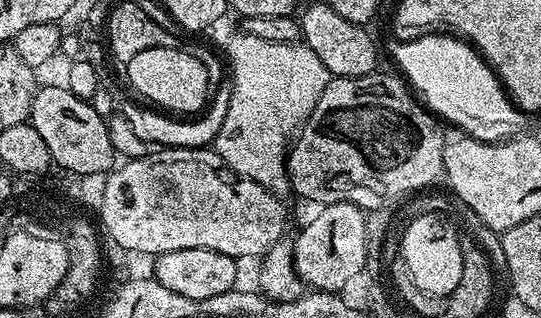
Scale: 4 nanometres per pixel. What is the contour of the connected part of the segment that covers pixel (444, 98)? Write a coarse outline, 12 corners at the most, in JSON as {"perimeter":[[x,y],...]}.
{"perimeter":[[443,33],[388,50],[431,113],[486,143],[525,113],[472,44]]}

